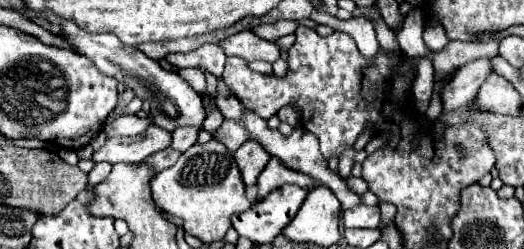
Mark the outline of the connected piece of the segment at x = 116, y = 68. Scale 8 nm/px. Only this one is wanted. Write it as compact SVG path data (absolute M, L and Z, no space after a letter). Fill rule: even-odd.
M63 24L63 32L67 32L67 36L61 36L61 38L71 48L75 48L75 52L87 56L103 74L123 80L127 88L135 90L135 96L139 96L141 100L147 100L151 104L153 122L159 128L173 132L179 126L203 124L205 108L201 104L201 96L179 74L161 68L157 60L143 54L137 46L125 46L113 33L83 32L83 28L79 28L77 24Z

